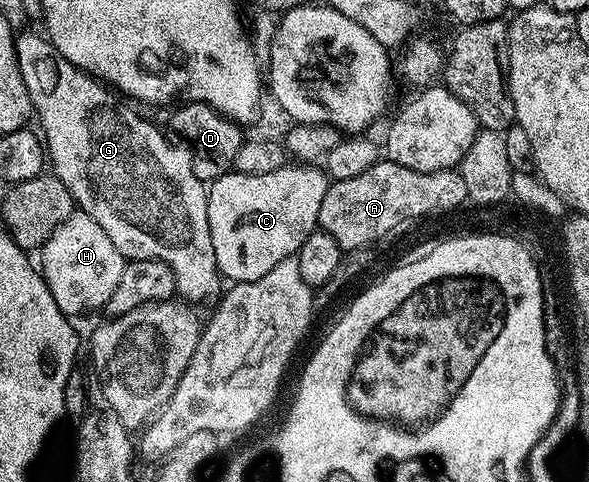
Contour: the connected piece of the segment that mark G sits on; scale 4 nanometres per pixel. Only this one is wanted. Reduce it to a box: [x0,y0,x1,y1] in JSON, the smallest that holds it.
[16,29,222,304]

